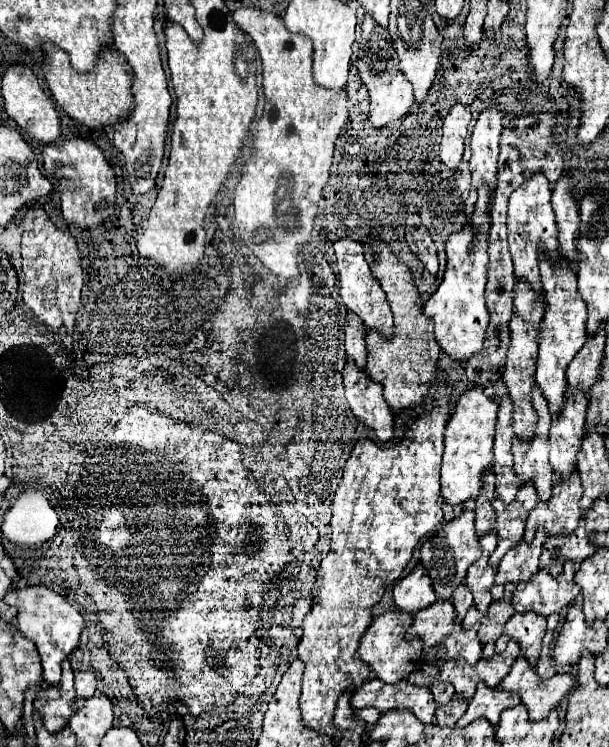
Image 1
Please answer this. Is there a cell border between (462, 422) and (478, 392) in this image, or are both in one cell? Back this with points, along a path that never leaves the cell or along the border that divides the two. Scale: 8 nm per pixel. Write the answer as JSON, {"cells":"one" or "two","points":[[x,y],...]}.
{"cells":"one","points":[[470,407]]}

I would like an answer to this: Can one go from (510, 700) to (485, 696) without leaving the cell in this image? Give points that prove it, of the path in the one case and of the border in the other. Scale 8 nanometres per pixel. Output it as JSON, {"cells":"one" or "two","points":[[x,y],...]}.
{"cells":"one","points":[[489,700]]}

